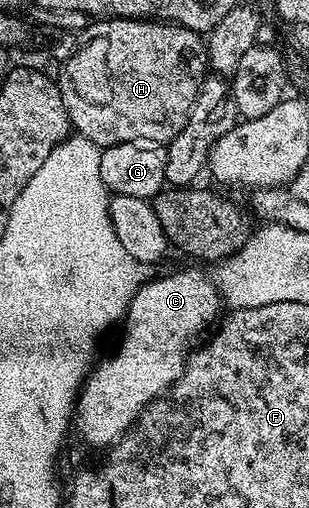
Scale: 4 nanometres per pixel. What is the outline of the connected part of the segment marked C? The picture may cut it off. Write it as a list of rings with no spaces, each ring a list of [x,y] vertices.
[[[176,270],[173,274],[154,278],[141,285],[140,291],[128,305],[128,312],[122,319],[124,335],[121,336],[112,358],[106,359],[105,362],[97,361],[80,387],[80,397],[76,399],[74,411],[74,430],[75,433],[76,430],[80,433],[81,440],[88,446],[111,448],[140,419],[140,415],[150,403],[171,390],[172,385],[182,376],[188,355],[201,341],[200,333],[212,321],[215,323],[221,317],[222,295],[209,275],[207,278],[200,270]]]

